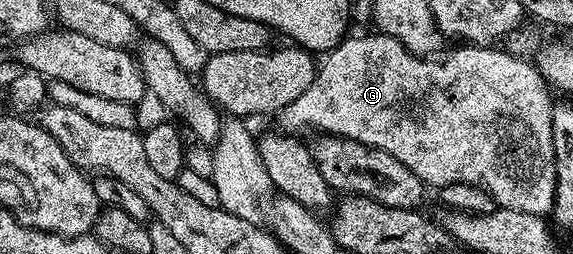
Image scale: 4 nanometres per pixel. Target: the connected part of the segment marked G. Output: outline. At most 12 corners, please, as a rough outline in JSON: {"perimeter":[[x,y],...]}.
{"perimeter":[[341,40],[282,132],[314,127],[548,216],[550,100],[493,45]]}

